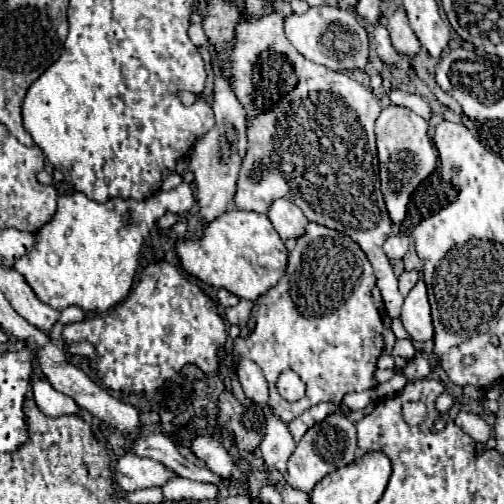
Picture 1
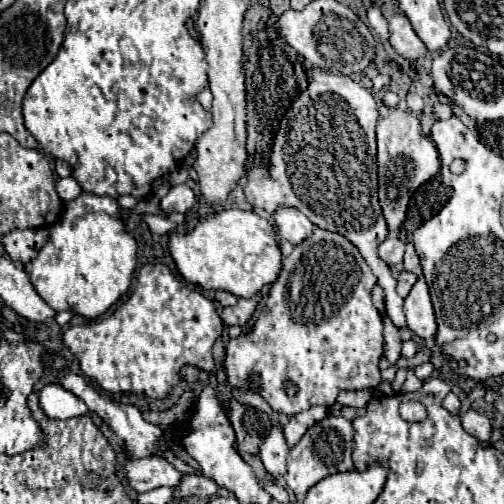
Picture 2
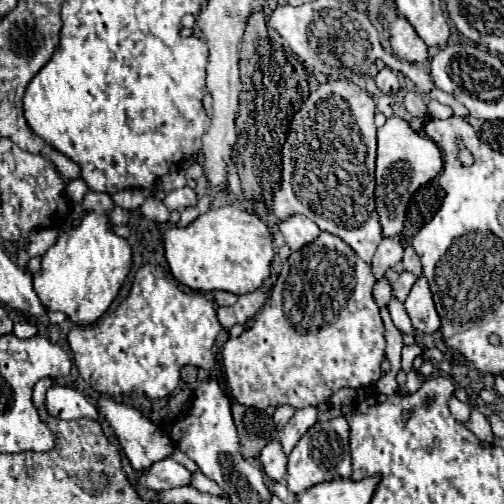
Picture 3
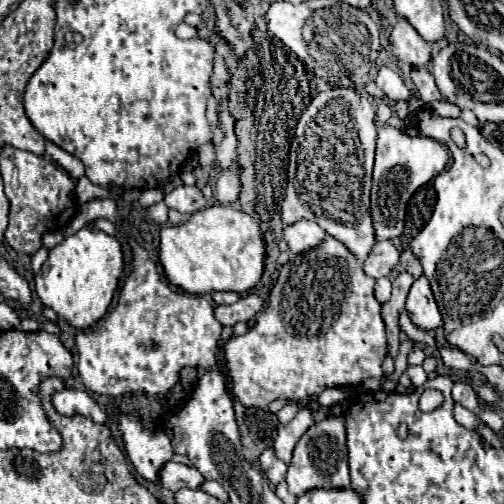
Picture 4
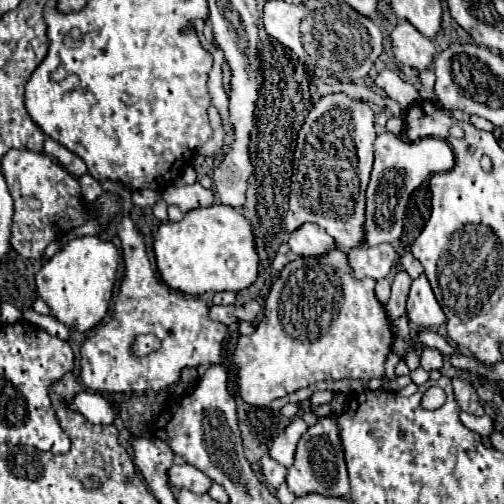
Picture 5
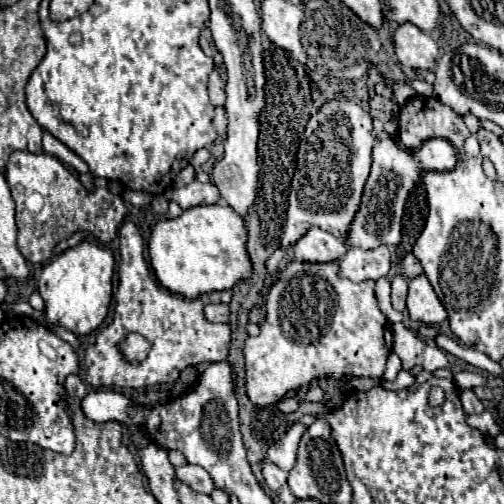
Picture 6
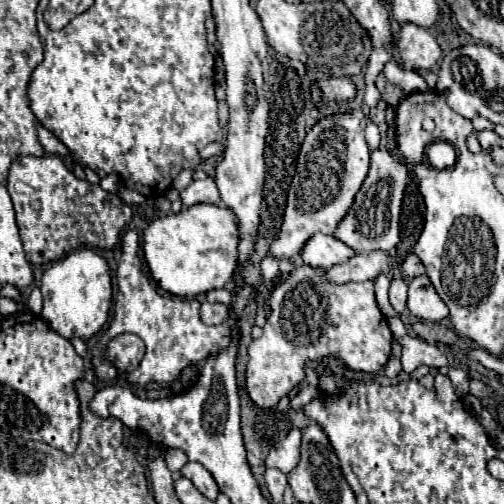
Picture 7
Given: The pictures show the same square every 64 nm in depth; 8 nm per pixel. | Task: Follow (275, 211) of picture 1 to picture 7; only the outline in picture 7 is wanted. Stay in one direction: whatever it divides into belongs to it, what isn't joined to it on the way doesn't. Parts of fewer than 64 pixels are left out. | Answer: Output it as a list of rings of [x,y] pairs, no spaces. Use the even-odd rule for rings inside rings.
[[[314,234],[300,258],[304,260],[304,264],[312,266],[312,268],[332,268],[334,264],[344,264],[348,262],[356,252],[352,248],[348,248],[346,244],[340,244],[340,240],[336,240],[334,236],[326,236],[326,234]]]

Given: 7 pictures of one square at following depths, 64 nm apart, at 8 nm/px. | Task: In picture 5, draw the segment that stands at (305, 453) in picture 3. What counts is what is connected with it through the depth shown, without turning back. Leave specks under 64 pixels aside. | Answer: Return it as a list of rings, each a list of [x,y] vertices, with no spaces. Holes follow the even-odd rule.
[[[320,418],[314,426],[310,426],[302,434],[296,448],[296,462],[288,468],[286,482],[288,482],[290,492],[296,496],[306,496],[312,492],[322,494],[322,496],[340,496],[340,498],[350,496],[350,484],[348,484],[340,432],[332,418]]]

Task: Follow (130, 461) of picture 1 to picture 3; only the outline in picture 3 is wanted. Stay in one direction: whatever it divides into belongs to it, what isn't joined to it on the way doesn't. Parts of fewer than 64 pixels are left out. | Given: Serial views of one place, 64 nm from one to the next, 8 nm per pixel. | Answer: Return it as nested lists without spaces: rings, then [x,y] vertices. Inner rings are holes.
[[[164,458],[148,472],[140,472],[140,482],[150,490],[172,490],[180,486],[188,486],[192,482],[192,472],[188,472],[182,464],[172,458]]]

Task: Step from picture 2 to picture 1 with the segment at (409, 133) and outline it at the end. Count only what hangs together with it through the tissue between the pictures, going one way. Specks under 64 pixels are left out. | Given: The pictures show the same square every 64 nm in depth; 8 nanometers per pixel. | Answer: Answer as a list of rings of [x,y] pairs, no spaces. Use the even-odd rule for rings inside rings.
[[[388,106],[386,110],[382,110],[376,120],[376,142],[382,196],[392,224],[400,224],[406,216],[406,206],[410,202],[412,192],[436,170],[438,152],[432,138],[428,136],[428,122],[402,106]]]

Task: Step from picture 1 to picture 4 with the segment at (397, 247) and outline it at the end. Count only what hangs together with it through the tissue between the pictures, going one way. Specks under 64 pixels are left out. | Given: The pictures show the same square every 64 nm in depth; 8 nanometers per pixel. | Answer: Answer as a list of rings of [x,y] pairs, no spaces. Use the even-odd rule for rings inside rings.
[[[392,240],[376,242],[372,252],[364,260],[364,272],[372,278],[384,278],[398,264],[400,250],[392,244]]]

